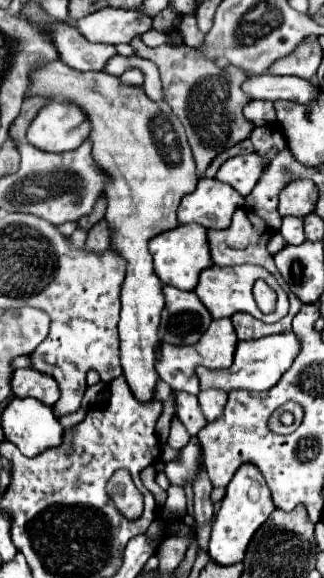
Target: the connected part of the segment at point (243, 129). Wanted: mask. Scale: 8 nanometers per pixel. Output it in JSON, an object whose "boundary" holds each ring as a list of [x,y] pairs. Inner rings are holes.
{"boundary":[[[136,35],[134,41],[130,41],[130,47],[138,57],[150,59],[158,65],[166,97],[164,101],[172,107],[172,111],[178,115],[186,129],[200,177],[204,175],[204,171],[216,155],[234,147],[250,135],[254,127],[242,117],[242,107],[248,103],[248,97],[240,89],[240,83],[244,81],[240,69],[234,69],[232,65],[226,69],[218,69],[212,61],[202,61],[202,57],[198,57],[198,53],[194,53],[194,49],[186,45],[148,47],[144,45],[140,35]],[[166,57],[170,59],[166,61]]]}

